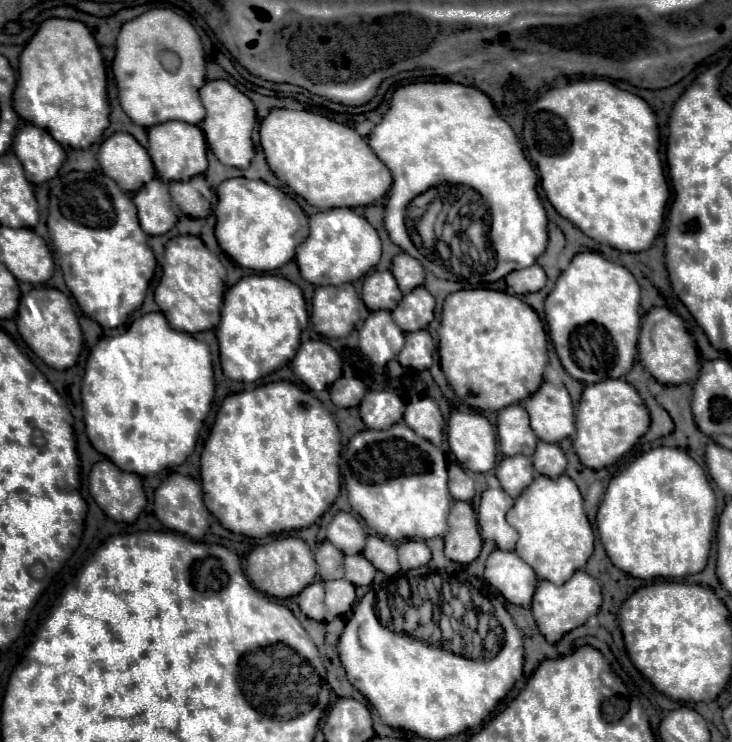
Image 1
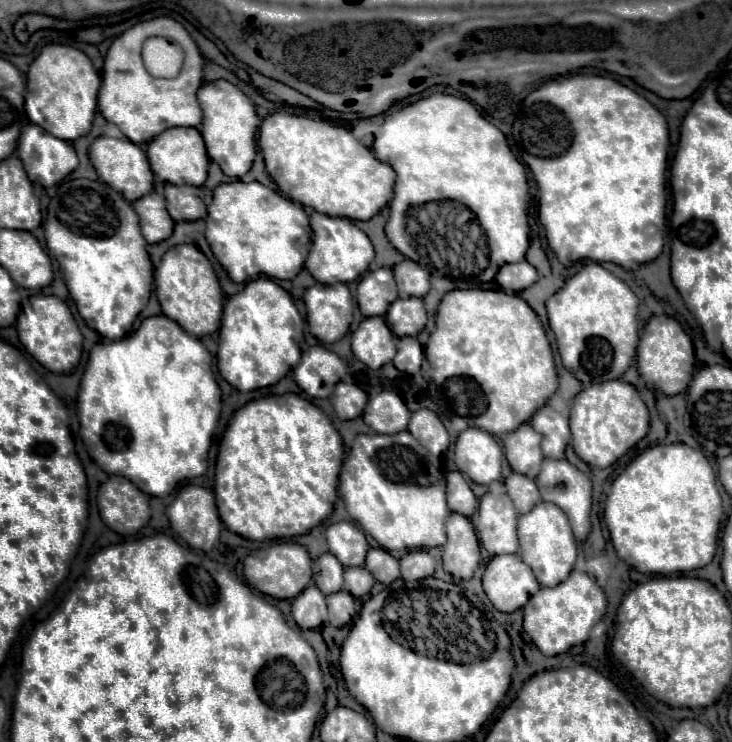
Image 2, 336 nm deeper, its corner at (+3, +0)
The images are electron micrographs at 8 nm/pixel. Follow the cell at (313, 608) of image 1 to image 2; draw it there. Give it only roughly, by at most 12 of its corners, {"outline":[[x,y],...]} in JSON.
{"outline":[[309,586],[293,598],[293,618],[303,630],[325,622],[325,594]]}

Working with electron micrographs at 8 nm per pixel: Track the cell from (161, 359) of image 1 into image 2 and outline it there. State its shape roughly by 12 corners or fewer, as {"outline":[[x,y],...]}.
{"outline":[[167,316],[95,344],[81,440],[149,496],[207,470],[211,354]]}

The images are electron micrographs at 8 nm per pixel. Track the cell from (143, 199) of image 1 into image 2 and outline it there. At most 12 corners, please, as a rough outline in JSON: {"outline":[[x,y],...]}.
{"outline":[[157,192],[135,200],[141,234],[149,244],[173,234],[165,198]]}

